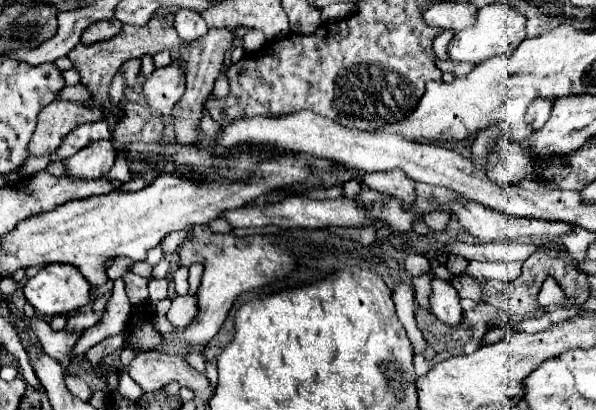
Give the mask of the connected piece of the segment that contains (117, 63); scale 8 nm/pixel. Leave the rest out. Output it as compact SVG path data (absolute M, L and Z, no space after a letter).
M154 16L146 26L124 26L120 30L118 36L110 38L110 40L102 40L90 46L78 44L72 52L68 52L68 58L74 62L74 66L78 68L80 76L82 76L82 84L90 86L94 96L86 102L90 106L100 106L100 108L110 108L114 114L120 114L118 110L114 110L108 104L108 86L114 78L114 74L120 70L120 66L130 60L130 58L140 58L144 54L154 56L160 50L178 50L184 44L184 40L180 40L180 36L176 34L174 26L164 18L164 16Z

